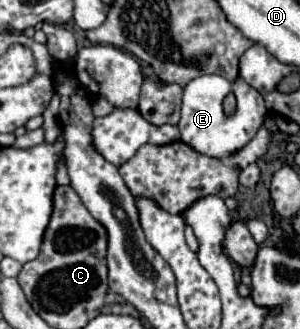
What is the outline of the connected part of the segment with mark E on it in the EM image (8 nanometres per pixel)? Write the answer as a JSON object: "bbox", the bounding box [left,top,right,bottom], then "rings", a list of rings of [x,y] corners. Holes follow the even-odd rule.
{"bbox":[179,75,267,157],"rings":[[[221,75],[197,77],[183,89],[179,121],[181,141],[209,157],[227,157],[229,153],[237,153],[237,149],[243,149],[255,137],[255,133],[263,125],[263,115],[267,115],[267,107],[261,93],[245,83],[241,77],[237,77],[237,81],[229,81]],[[229,93],[233,93],[237,99],[237,111],[231,117],[223,113],[223,99]]]}

